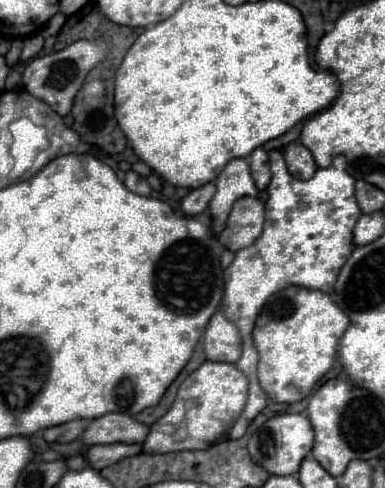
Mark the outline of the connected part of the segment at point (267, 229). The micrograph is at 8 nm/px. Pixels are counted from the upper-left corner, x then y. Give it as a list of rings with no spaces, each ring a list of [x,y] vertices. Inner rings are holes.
[[[270,151],[270,169],[272,181],[266,187],[266,217],[264,231],[260,239],[240,249],[234,255],[234,261],[224,271],[224,297],[220,303],[220,311],[230,319],[242,333],[242,357],[236,367],[250,379],[248,403],[228,433],[228,439],[240,439],[252,419],[266,407],[266,393],[258,385],[256,365],[258,351],[252,345],[252,329],[254,321],[260,315],[264,303],[270,295],[286,289],[286,287],[306,287],[318,289],[324,293],[334,291],[334,279],[342,269],[342,263],[354,251],[352,231],[362,215],[356,195],[354,195],[354,177],[346,171],[346,157],[338,155],[332,159],[330,167],[316,169],[314,177],[302,181],[294,179],[284,163],[280,151]]]

